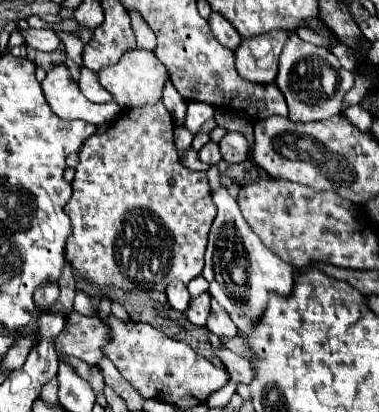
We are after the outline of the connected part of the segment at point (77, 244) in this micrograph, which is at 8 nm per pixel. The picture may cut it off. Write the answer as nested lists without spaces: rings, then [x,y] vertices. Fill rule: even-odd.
[[[155,103],[149,107],[139,107],[139,109],[131,109],[127,113],[121,115],[119,121],[115,121],[113,127],[107,129],[107,133],[103,135],[93,135],[91,139],[85,141],[85,147],[81,149],[81,161],[75,169],[75,185],[73,187],[73,195],[65,205],[65,213],[71,219],[71,235],[67,239],[67,261],[91,283],[95,285],[109,285],[113,283],[119,289],[155,289],[155,291],[165,291],[165,287],[171,281],[181,281],[181,283],[189,283],[191,279],[195,279],[197,275],[201,275],[201,267],[203,267],[203,255],[205,255],[205,245],[207,245],[207,235],[209,235],[209,227],[217,215],[217,207],[209,195],[209,183],[207,183],[206,172],[191,171],[185,169],[179,159],[177,159],[177,149],[173,143],[173,119],[169,115],[169,111],[165,109],[163,103]]]

